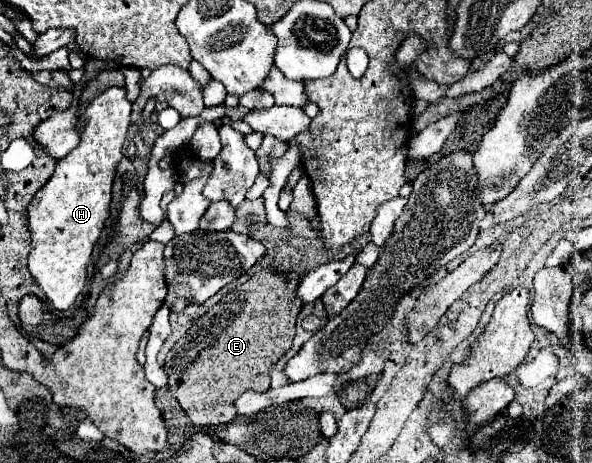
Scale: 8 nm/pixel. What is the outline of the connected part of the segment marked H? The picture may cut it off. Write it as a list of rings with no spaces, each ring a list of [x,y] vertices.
[[[109,87],[99,97],[95,97],[87,109],[81,113],[77,129],[81,143],[69,155],[57,161],[57,167],[49,181],[35,193],[33,201],[27,209],[27,229],[31,233],[31,253],[29,253],[29,273],[43,289],[49,303],[65,311],[73,305],[77,295],[83,291],[87,281],[87,263],[91,251],[103,231],[105,219],[109,217],[109,203],[111,203],[111,185],[115,179],[115,167],[121,161],[124,141],[128,134],[131,116],[131,101],[127,99],[125,87]]]

